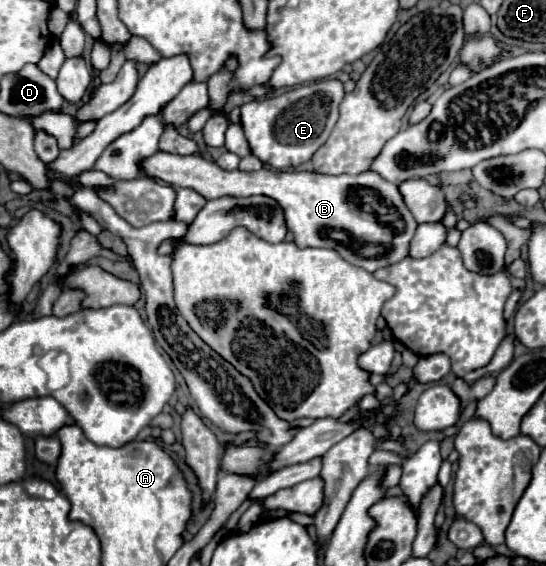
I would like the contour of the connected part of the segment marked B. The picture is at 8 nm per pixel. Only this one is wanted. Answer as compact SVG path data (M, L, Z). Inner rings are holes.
M156 152L140 162L144 176L162 180L170 186L192 188L206 200L220 196L274 196L284 208L286 226L294 232L294 242L300 248L334 248L346 262L360 266L368 272L396 264L408 252L408 244L416 232L418 222L406 208L398 186L384 180L376 172L362 174L318 174L318 172L274 172L262 168L258 172L222 170L216 162L204 156L176 156ZM362 246L380 246L378 254L362 254Z

